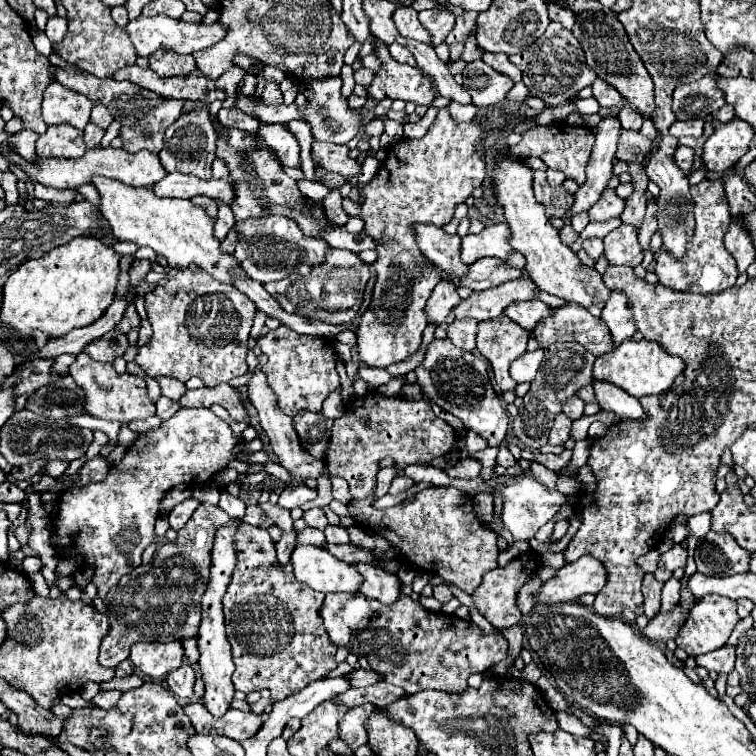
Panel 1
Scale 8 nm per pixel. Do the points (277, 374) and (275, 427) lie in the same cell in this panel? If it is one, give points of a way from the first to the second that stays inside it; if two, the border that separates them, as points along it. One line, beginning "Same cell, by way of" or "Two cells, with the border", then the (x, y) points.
Two cells, with the border (261, 369), (266, 374), (268, 383), (278, 398), (280, 409), (286, 415), (293, 418)

